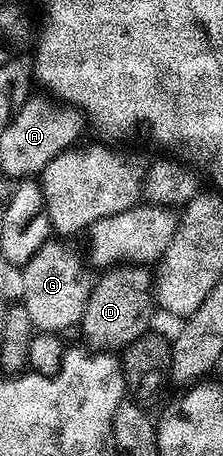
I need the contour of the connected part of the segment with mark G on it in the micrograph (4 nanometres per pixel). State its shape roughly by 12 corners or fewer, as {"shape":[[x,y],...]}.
{"shape":[[65,240],[21,266],[39,333],[81,322],[92,277]]}

